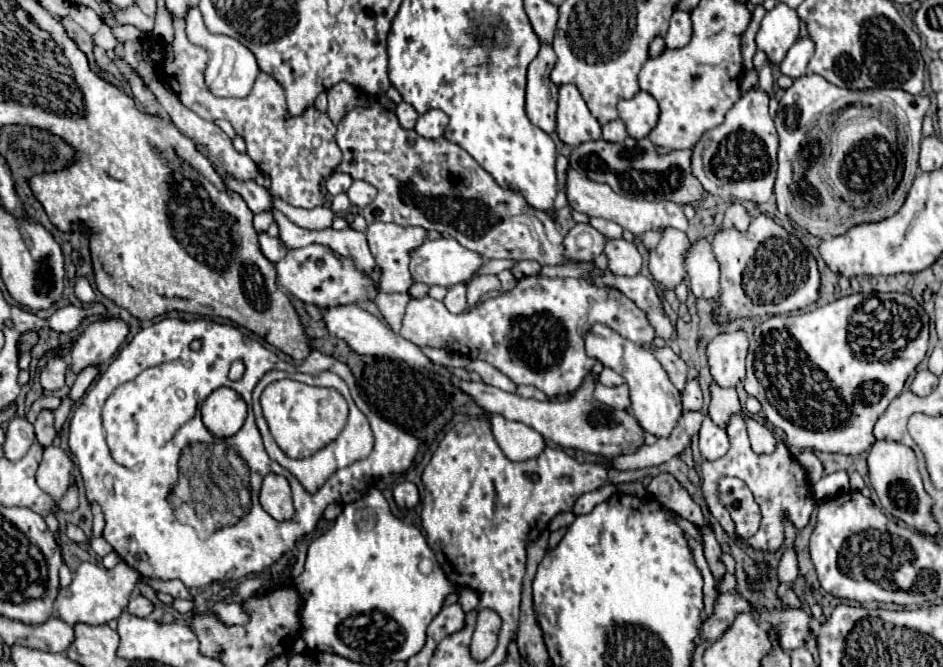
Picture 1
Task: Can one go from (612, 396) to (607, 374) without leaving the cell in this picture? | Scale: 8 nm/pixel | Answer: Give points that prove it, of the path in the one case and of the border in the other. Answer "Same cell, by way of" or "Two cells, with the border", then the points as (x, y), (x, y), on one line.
Two cells, with the border (596, 379), (599, 380), (600, 383), (603, 383), (606, 387), (615, 387), (625, 384)

